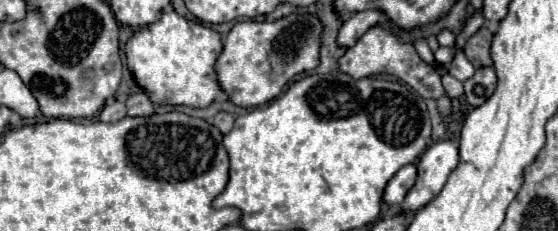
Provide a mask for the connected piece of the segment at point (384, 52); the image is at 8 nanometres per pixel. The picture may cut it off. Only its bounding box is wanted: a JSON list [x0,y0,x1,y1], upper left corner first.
[340,26,444,98]

